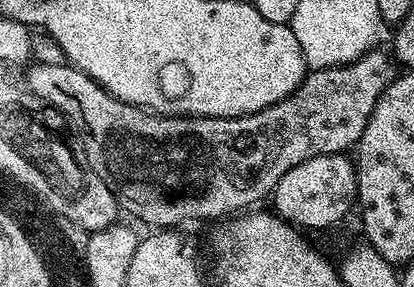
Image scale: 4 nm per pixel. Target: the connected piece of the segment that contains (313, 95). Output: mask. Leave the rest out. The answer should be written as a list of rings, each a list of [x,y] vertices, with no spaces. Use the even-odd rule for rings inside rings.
[[[373,49],[358,57],[352,63],[344,63],[340,67],[321,67],[312,69],[305,74],[304,79],[298,85],[294,93],[290,93],[282,101],[270,105],[266,109],[258,109],[258,113],[250,113],[242,117],[206,117],[205,115],[158,115],[154,111],[146,111],[142,107],[135,107],[118,97],[114,97],[102,85],[98,85],[89,75],[82,73],[77,67],[65,61],[63,63],[42,63],[33,62],[27,68],[28,79],[26,86],[29,91],[33,91],[44,103],[49,103],[54,109],[58,109],[64,115],[64,121],[68,124],[71,134],[77,143],[80,144],[84,155],[88,158],[88,164],[106,181],[106,185],[114,193],[119,210],[129,211],[136,219],[141,219],[144,223],[149,223],[152,229],[180,229],[183,223],[192,223],[195,219],[216,219],[232,217],[245,209],[251,208],[259,199],[267,200],[275,191],[278,181],[294,169],[294,165],[302,165],[302,161],[310,161],[310,157],[322,157],[323,155],[339,155],[348,153],[359,143],[362,133],[366,129],[366,121],[370,121],[370,113],[374,111],[374,105],[378,105],[378,97],[388,88],[389,83],[394,78],[393,64],[390,62],[390,55],[387,50]]]

